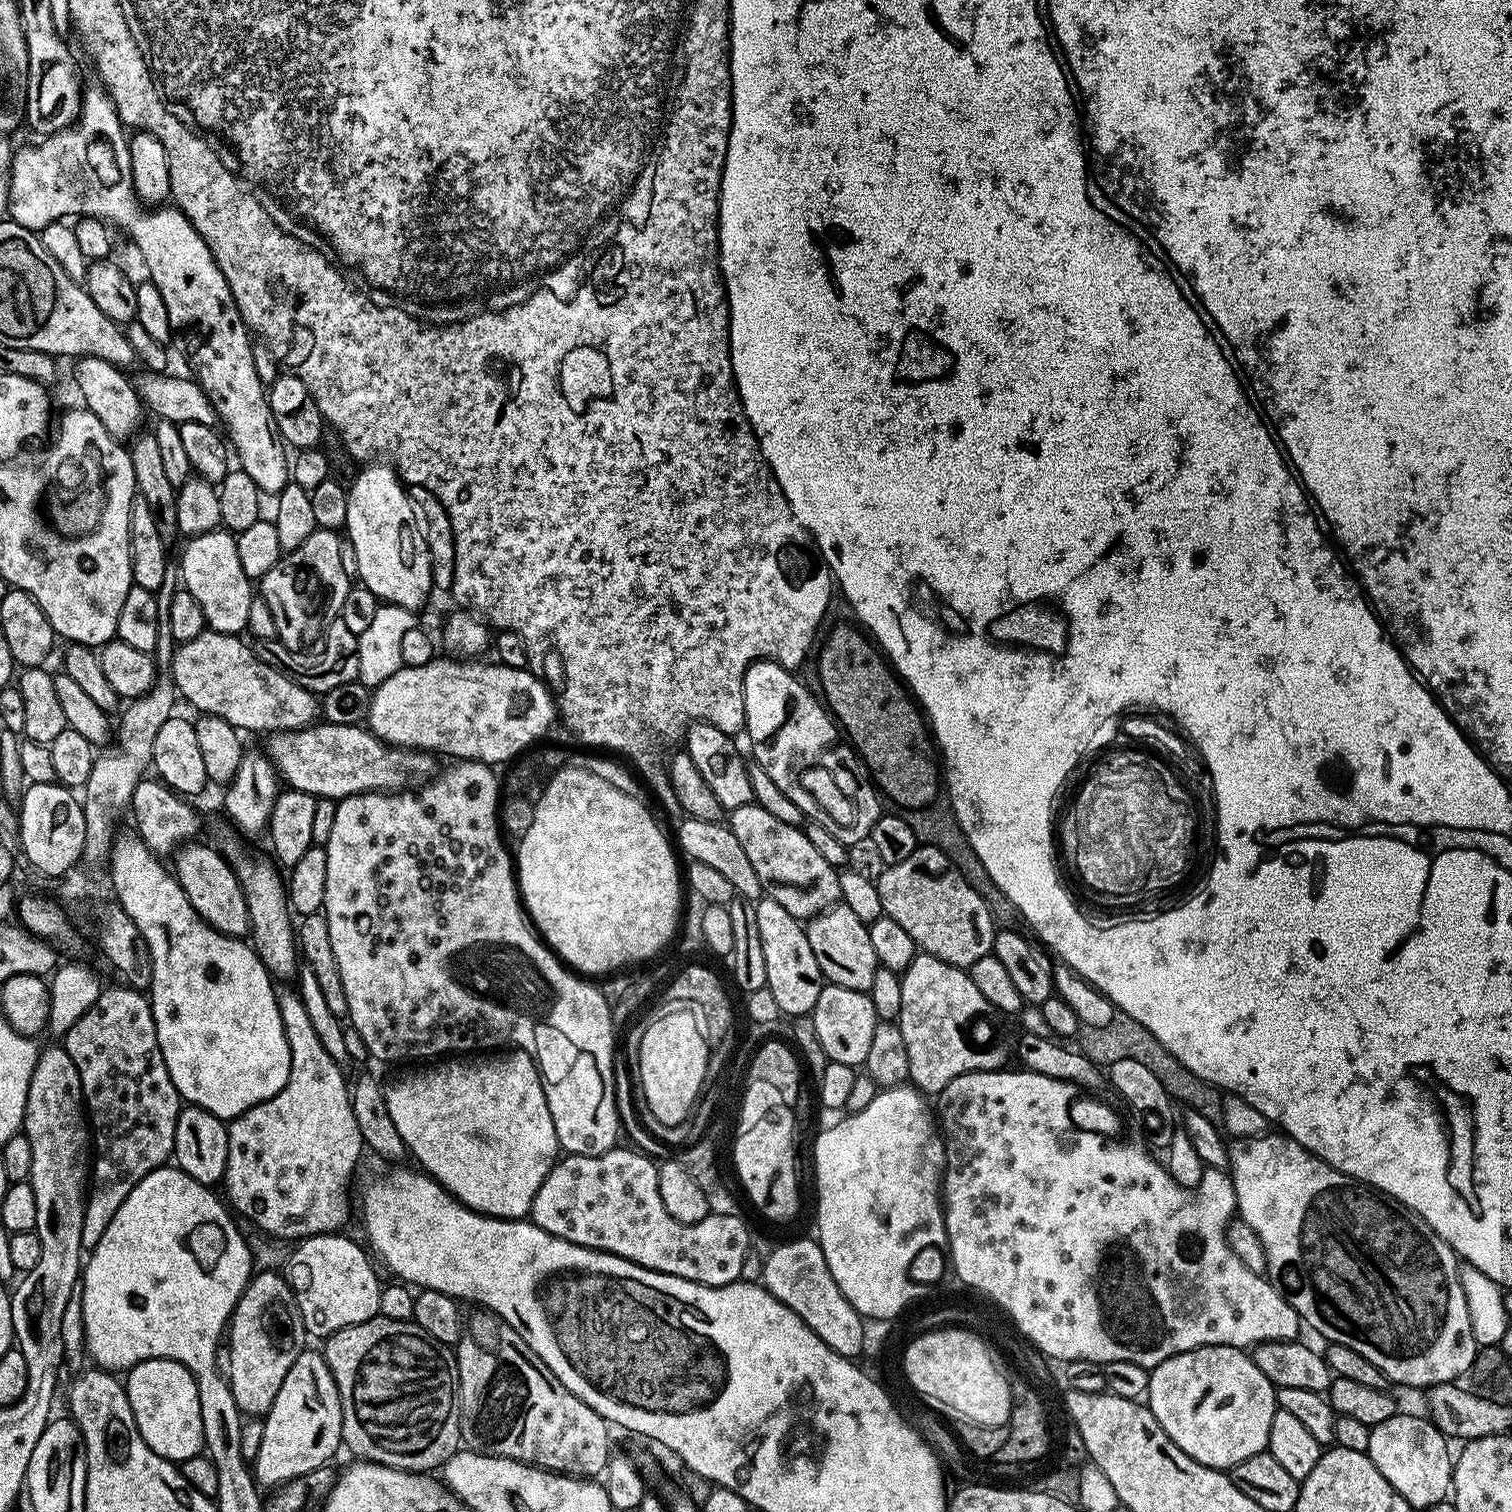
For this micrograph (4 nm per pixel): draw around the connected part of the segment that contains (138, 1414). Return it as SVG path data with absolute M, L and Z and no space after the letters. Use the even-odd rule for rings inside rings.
M144 1360L127 1373L126 1387L130 1406L142 1438L160 1456L181 1462L201 1455L204 1447L202 1410L196 1377L177 1360Z

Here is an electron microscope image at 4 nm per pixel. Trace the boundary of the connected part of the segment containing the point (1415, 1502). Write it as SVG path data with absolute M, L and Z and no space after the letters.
M1397 1414L1386 1418L1386 1422L1371 1425L1371 1429L1369 1458L1412 1509L1422 1510L1446 1499L1452 1487L1454 1456L1448 1453L1449 1441L1431 1419Z

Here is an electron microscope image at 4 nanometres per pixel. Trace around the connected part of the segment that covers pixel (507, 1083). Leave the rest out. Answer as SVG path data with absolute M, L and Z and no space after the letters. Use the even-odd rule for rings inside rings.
M508 1050L503 1054L492 1054L489 1060L468 1060L472 1058L444 1058L439 1062L432 1062L429 1068L421 1072L408 1072L401 1080L396 1080L385 1087L386 1106L390 1106L390 1118L394 1118L394 1126L398 1126L398 1134L402 1134L405 1149L417 1160L415 1163L433 1180L446 1189L460 1204L465 1204L470 1210L481 1212L484 1216L493 1216L499 1220L523 1220L532 1211L534 1194L542 1186L542 1182L550 1174L558 1159L558 1145L554 1122L550 1118L550 1110L544 1093L544 1082L540 1078L540 1070L536 1061L528 1052Z

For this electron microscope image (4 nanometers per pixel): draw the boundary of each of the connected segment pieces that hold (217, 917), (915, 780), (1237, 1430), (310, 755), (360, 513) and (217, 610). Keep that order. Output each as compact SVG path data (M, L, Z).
M189 842L175 853L176 868L174 864L174 875L180 881L182 890L190 898L190 902L194 906L194 910L202 917L210 926L214 926L214 930L218 930L227 936L239 936L241 938L249 935L251 926L250 914L247 912L247 900L244 897L243 886L240 884L239 878L231 863L219 851L217 853L212 848L207 848L201 842Z
M838 626L827 636L822 646L818 658L818 674L826 696L825 703L862 759L877 789L886 798L888 796L902 806L901 809L925 808L937 799L940 775L933 737L921 709L893 672L887 659L869 637L863 631L860 632L850 626Z
M1207 1344L1205 1348L1195 1348L1189 1352L1171 1356L1170 1358L1166 1358L1166 1362L1162 1362L1158 1367L1151 1369L1148 1377L1146 1403L1149 1410L1154 1414L1154 1418L1158 1418L1162 1430L1166 1430L1169 1438L1182 1451L1190 1454L1190 1458L1194 1458L1200 1464L1205 1464L1207 1468L1219 1468L1221 1470L1230 1470L1238 1462L1242 1462L1246 1458L1250 1458L1254 1454L1258 1454L1267 1449L1268 1439L1270 1438L1270 1422L1274 1418L1277 1410L1276 1388L1268 1381L1266 1374L1262 1374L1262 1370L1258 1370L1258 1366L1252 1361L1252 1357L1247 1351L1239 1348L1231 1348L1225 1344Z
M317 722L297 732L274 732L267 737L266 755L289 789L322 800L341 801L363 792L403 792L423 788L436 779L437 757L419 748L394 748L359 724Z
M372 462L361 467L356 473L356 478L352 487L347 489L348 505L346 506L346 518L343 527L348 530L348 540L352 543L352 552L356 555L356 572L360 575L359 582L365 589L368 589L376 596L376 599L385 604L397 604L403 608L419 610L428 600L428 595L434 592L432 583L432 555L428 553L428 542L420 532L420 527L416 524L416 511L412 509L412 500L408 496L408 488L402 483L396 474L395 468L388 462Z
M217 530L191 537L185 544L188 545L184 553L178 557L179 579L186 591L198 598L205 625L213 632L243 633L250 618L254 584L249 580L246 570L242 570L236 536L227 530Z

